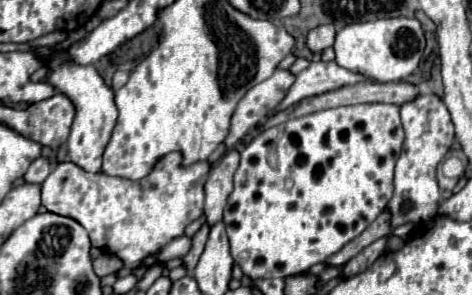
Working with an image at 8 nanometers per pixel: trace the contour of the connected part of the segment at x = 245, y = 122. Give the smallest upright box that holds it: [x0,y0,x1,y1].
[225,70,293,150]

